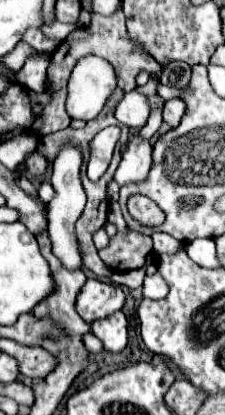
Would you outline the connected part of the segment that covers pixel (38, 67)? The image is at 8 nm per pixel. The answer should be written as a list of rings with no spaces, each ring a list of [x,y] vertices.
[[[35,53],[31,55],[21,71],[17,71],[17,81],[23,83],[31,91],[43,91],[45,89],[45,77],[47,77],[47,65],[49,57],[45,53]]]

